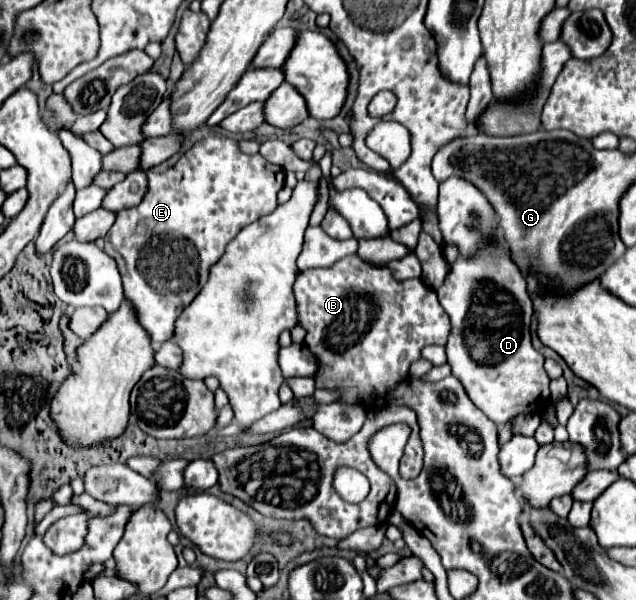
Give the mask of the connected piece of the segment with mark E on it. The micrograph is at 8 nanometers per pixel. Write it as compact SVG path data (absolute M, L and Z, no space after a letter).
M207 137L195 143L181 159L165 173L147 173L149 191L145 199L117 213L117 221L107 233L105 251L117 261L125 299L137 313L137 321L143 325L151 339L153 351L169 341L175 333L175 321L179 313L197 297L199 289L207 283L209 269L225 253L227 243L249 223L259 221L277 207L277 193L285 185L285 171L271 165L263 155L245 155L239 151L237 141L227 137Z

